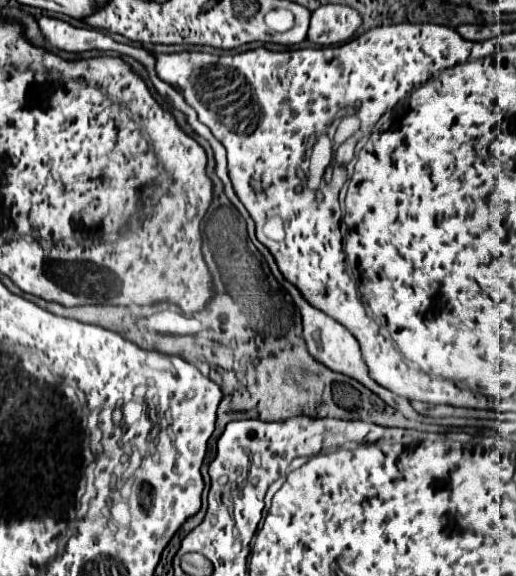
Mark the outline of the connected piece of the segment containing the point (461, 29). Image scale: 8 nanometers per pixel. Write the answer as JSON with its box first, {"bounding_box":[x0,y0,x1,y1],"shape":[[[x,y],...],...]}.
{"bounding_box":[457,25,483,41],"shape":[[[459,25],[457,27],[457,33],[469,41],[483,41],[481,39],[481,25]]]}

